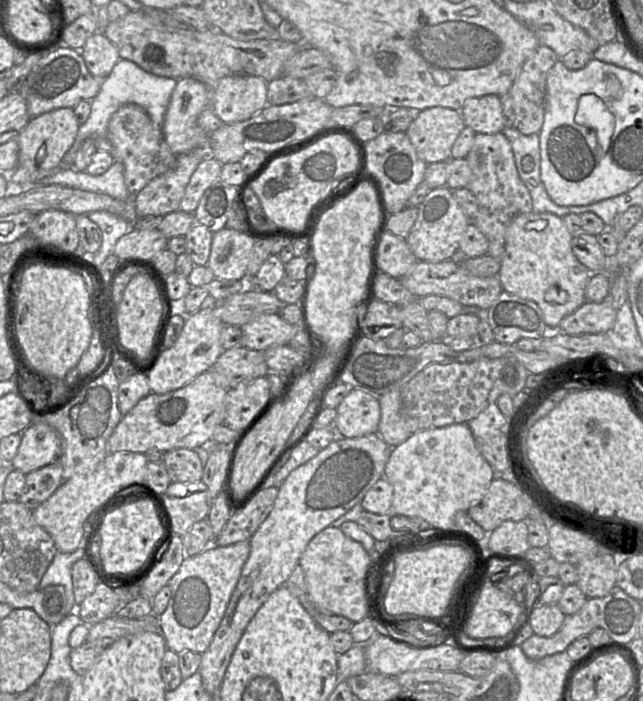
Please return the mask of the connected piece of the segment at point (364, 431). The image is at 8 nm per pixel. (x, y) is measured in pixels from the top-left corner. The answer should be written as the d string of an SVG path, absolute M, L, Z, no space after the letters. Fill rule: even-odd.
M351 389L337 410L337 429L345 438L378 433L381 409L377 397L360 389Z

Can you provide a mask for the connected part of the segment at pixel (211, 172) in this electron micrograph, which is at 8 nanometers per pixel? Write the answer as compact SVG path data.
M206 157L198 164L186 186L180 203L181 211L195 212L204 192L220 180L221 169L222 164L214 157Z

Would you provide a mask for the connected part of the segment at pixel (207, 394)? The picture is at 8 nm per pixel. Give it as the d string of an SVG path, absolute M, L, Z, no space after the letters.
M206 371L184 387L165 394L151 392L142 398L118 423L107 442L107 452L131 451L146 453L150 449L168 452L174 449L194 449L211 440L215 429L224 423L226 417L225 397L228 392L226 377L214 371Z

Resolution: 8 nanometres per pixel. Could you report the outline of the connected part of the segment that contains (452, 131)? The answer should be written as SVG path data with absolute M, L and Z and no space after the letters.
M446 107L421 110L406 134L417 156L426 162L448 162L454 142L465 127L460 111Z

